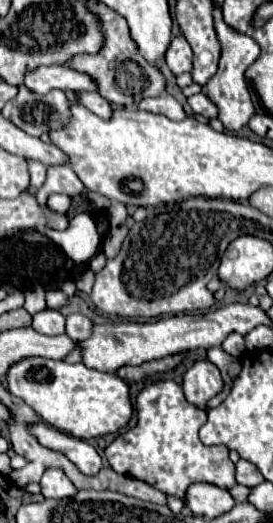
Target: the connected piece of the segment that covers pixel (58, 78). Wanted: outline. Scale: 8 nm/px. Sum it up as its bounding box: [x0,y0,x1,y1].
[23,66,95,94]

